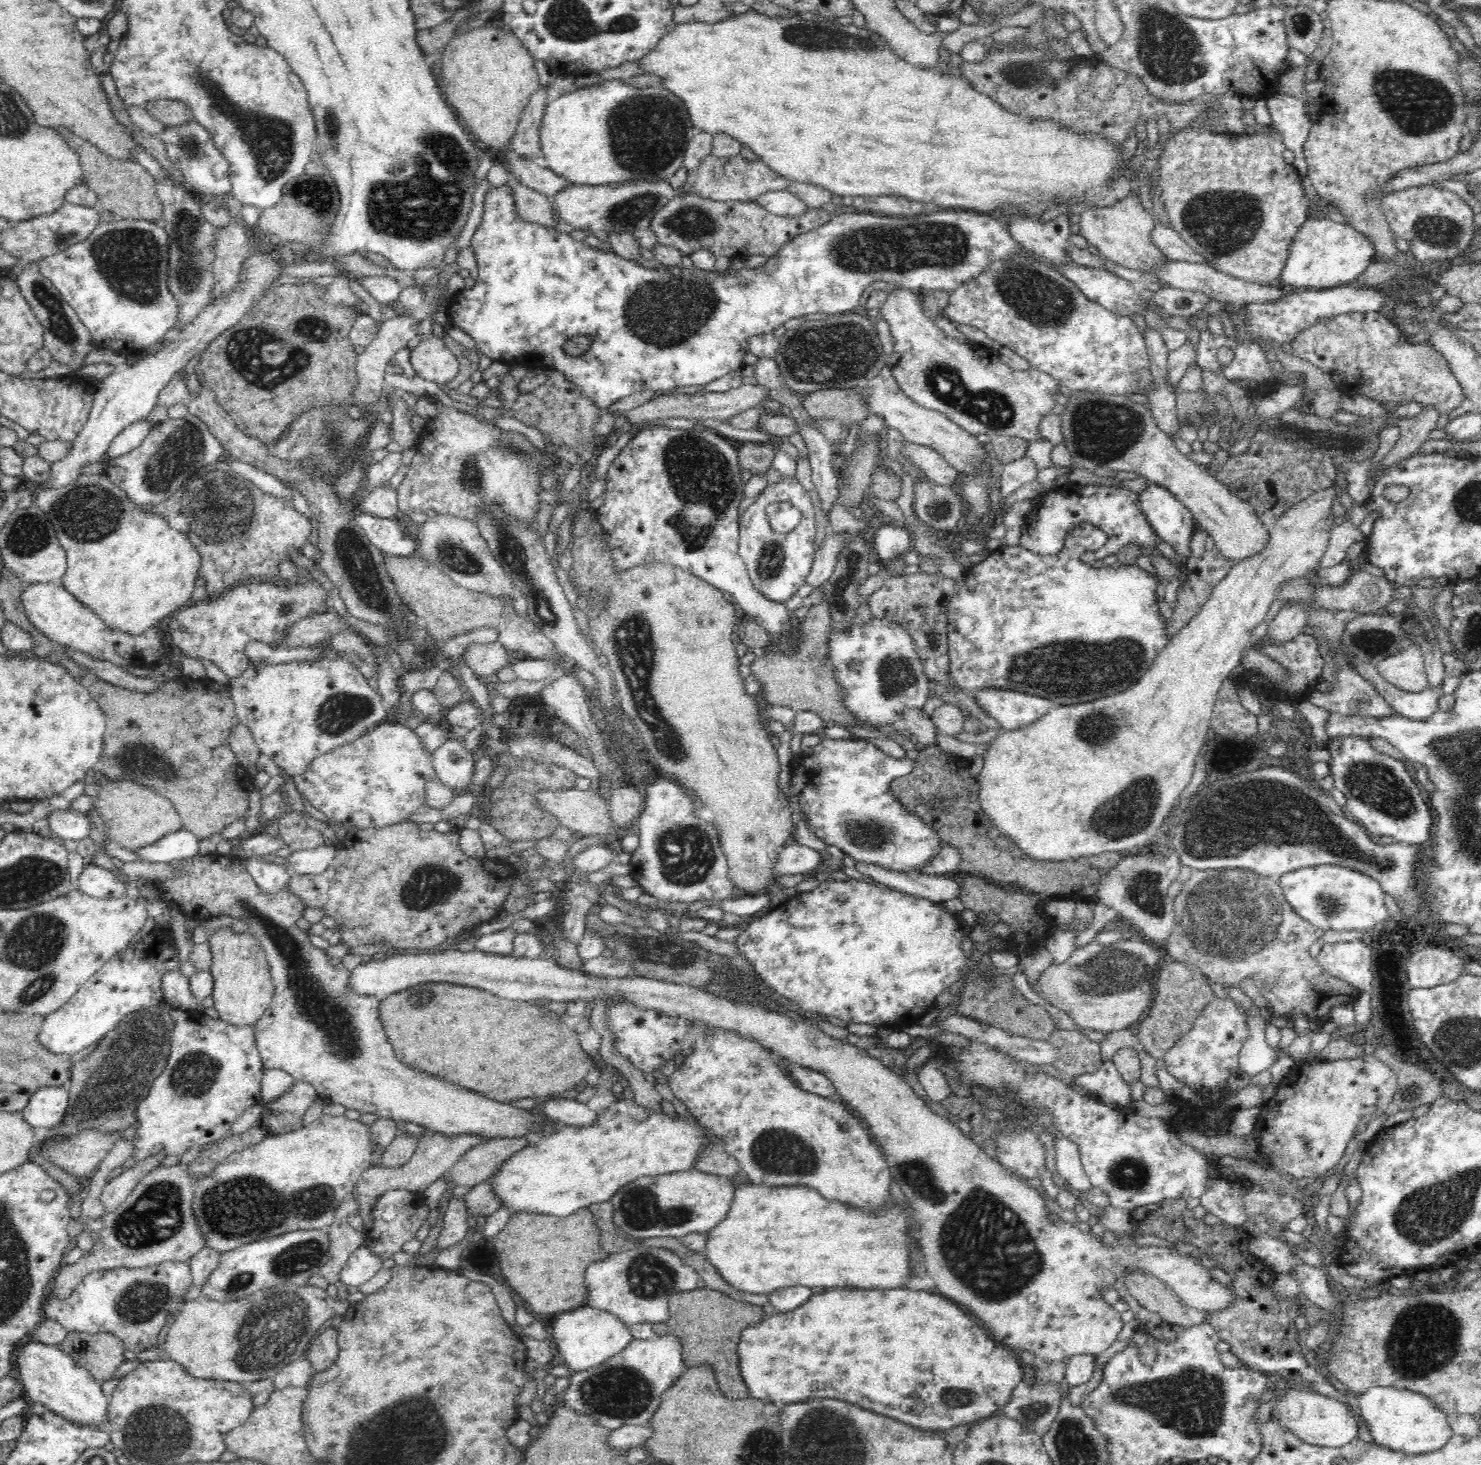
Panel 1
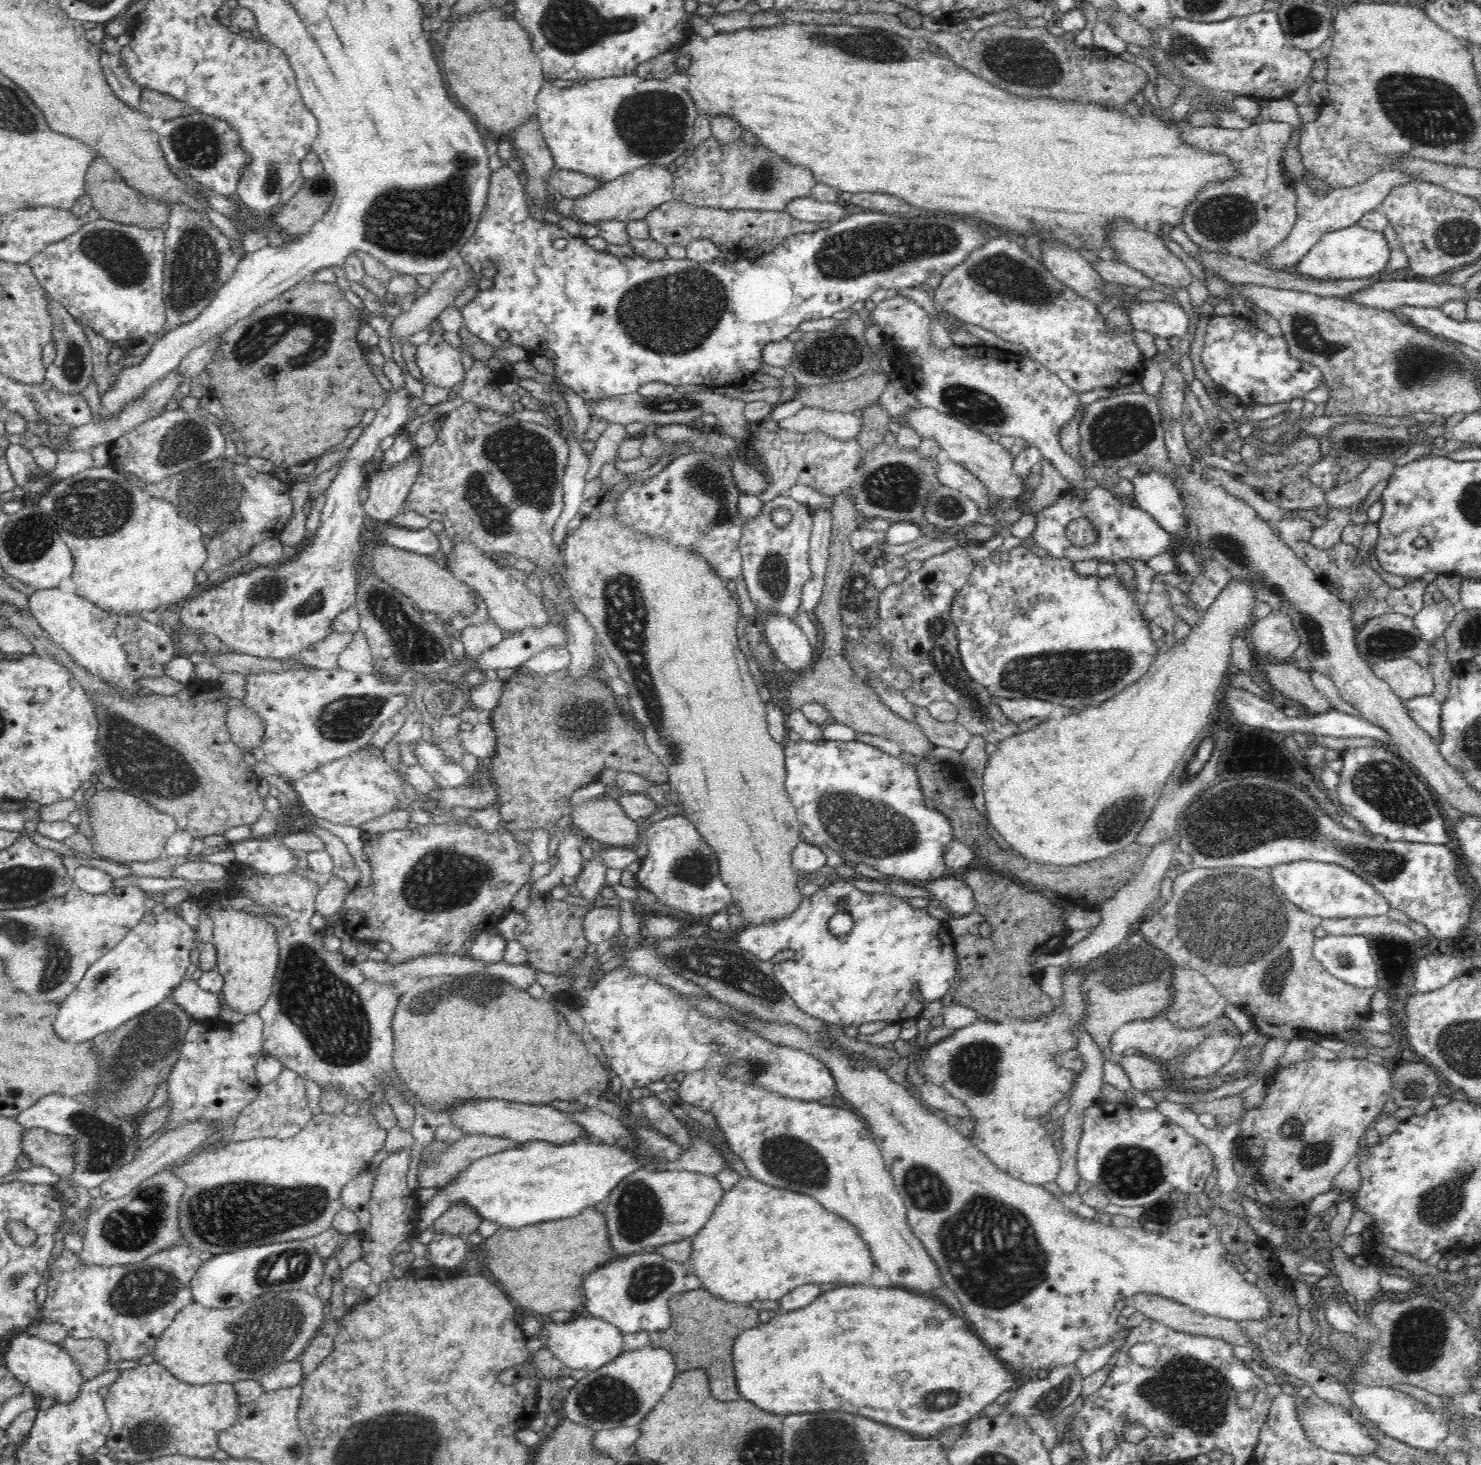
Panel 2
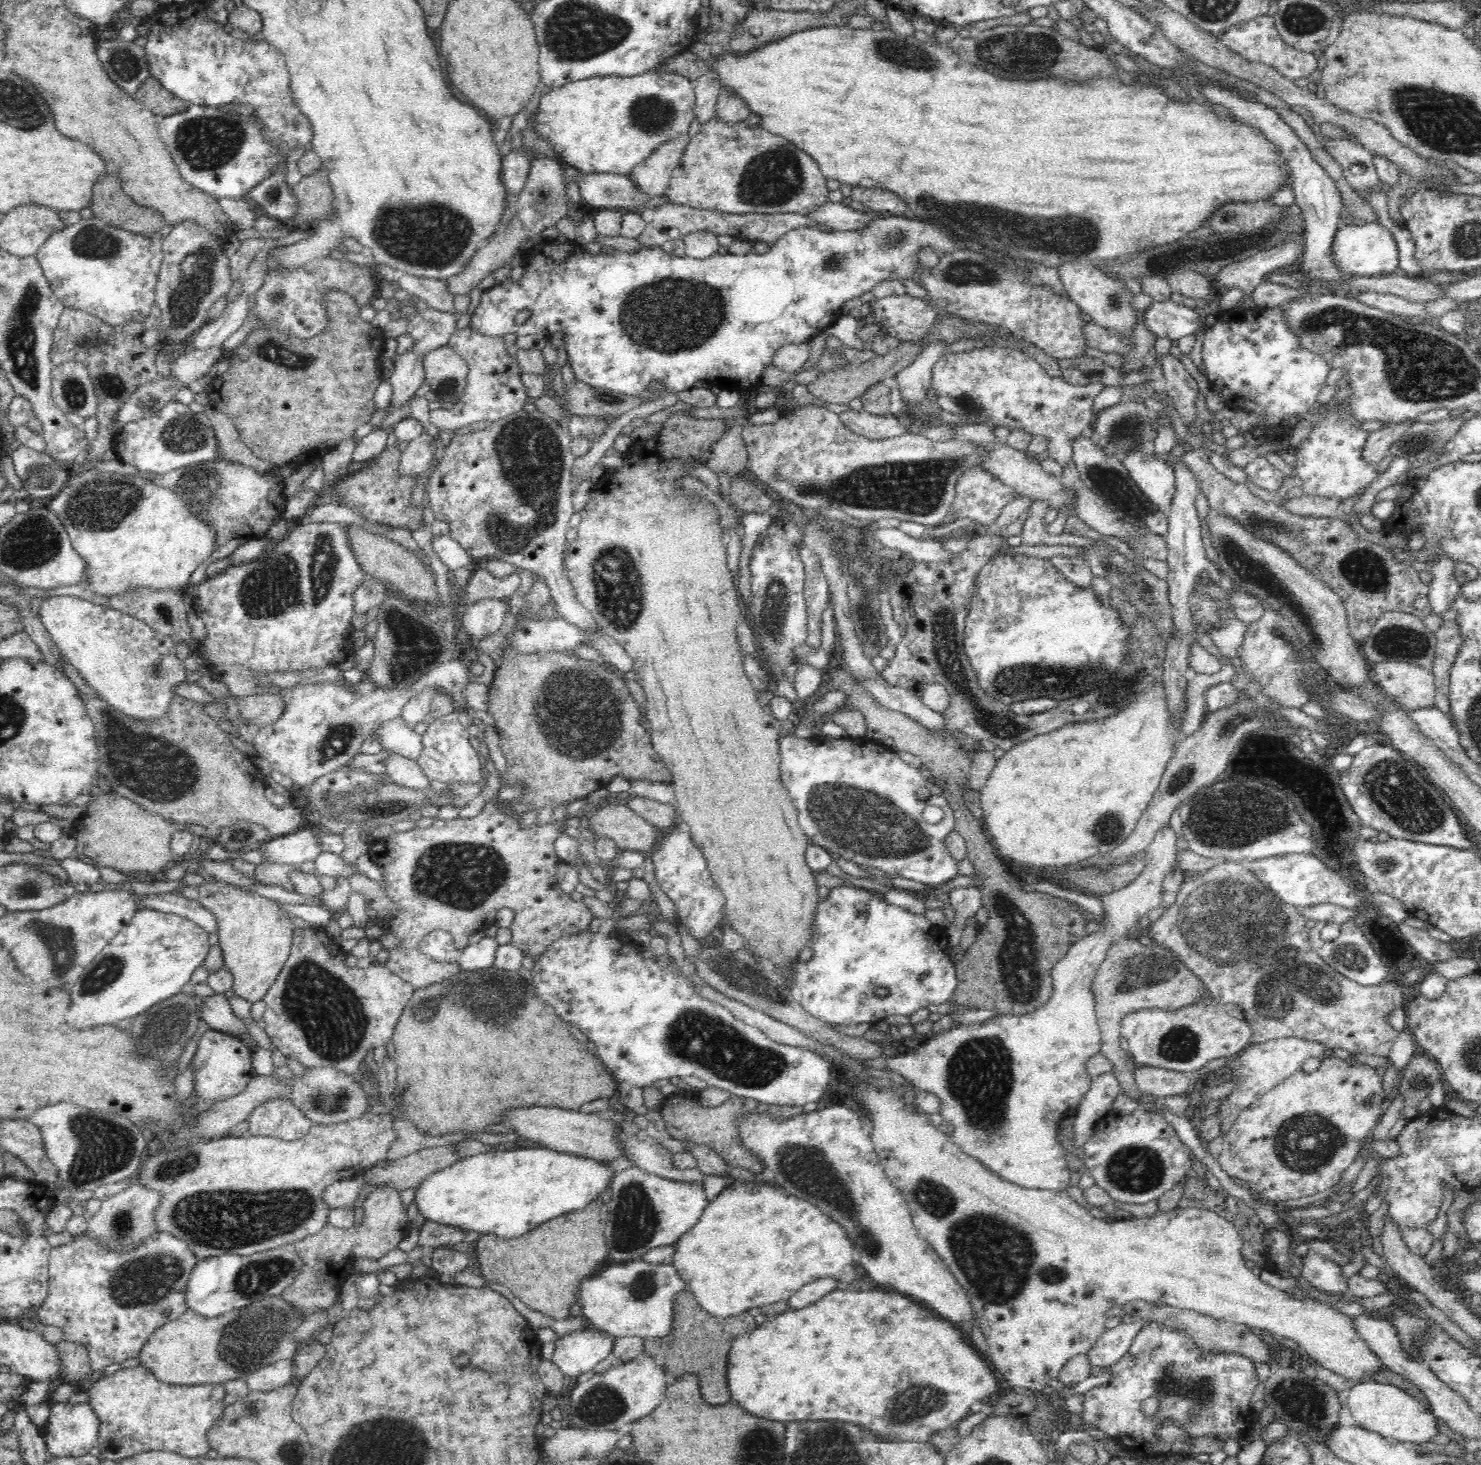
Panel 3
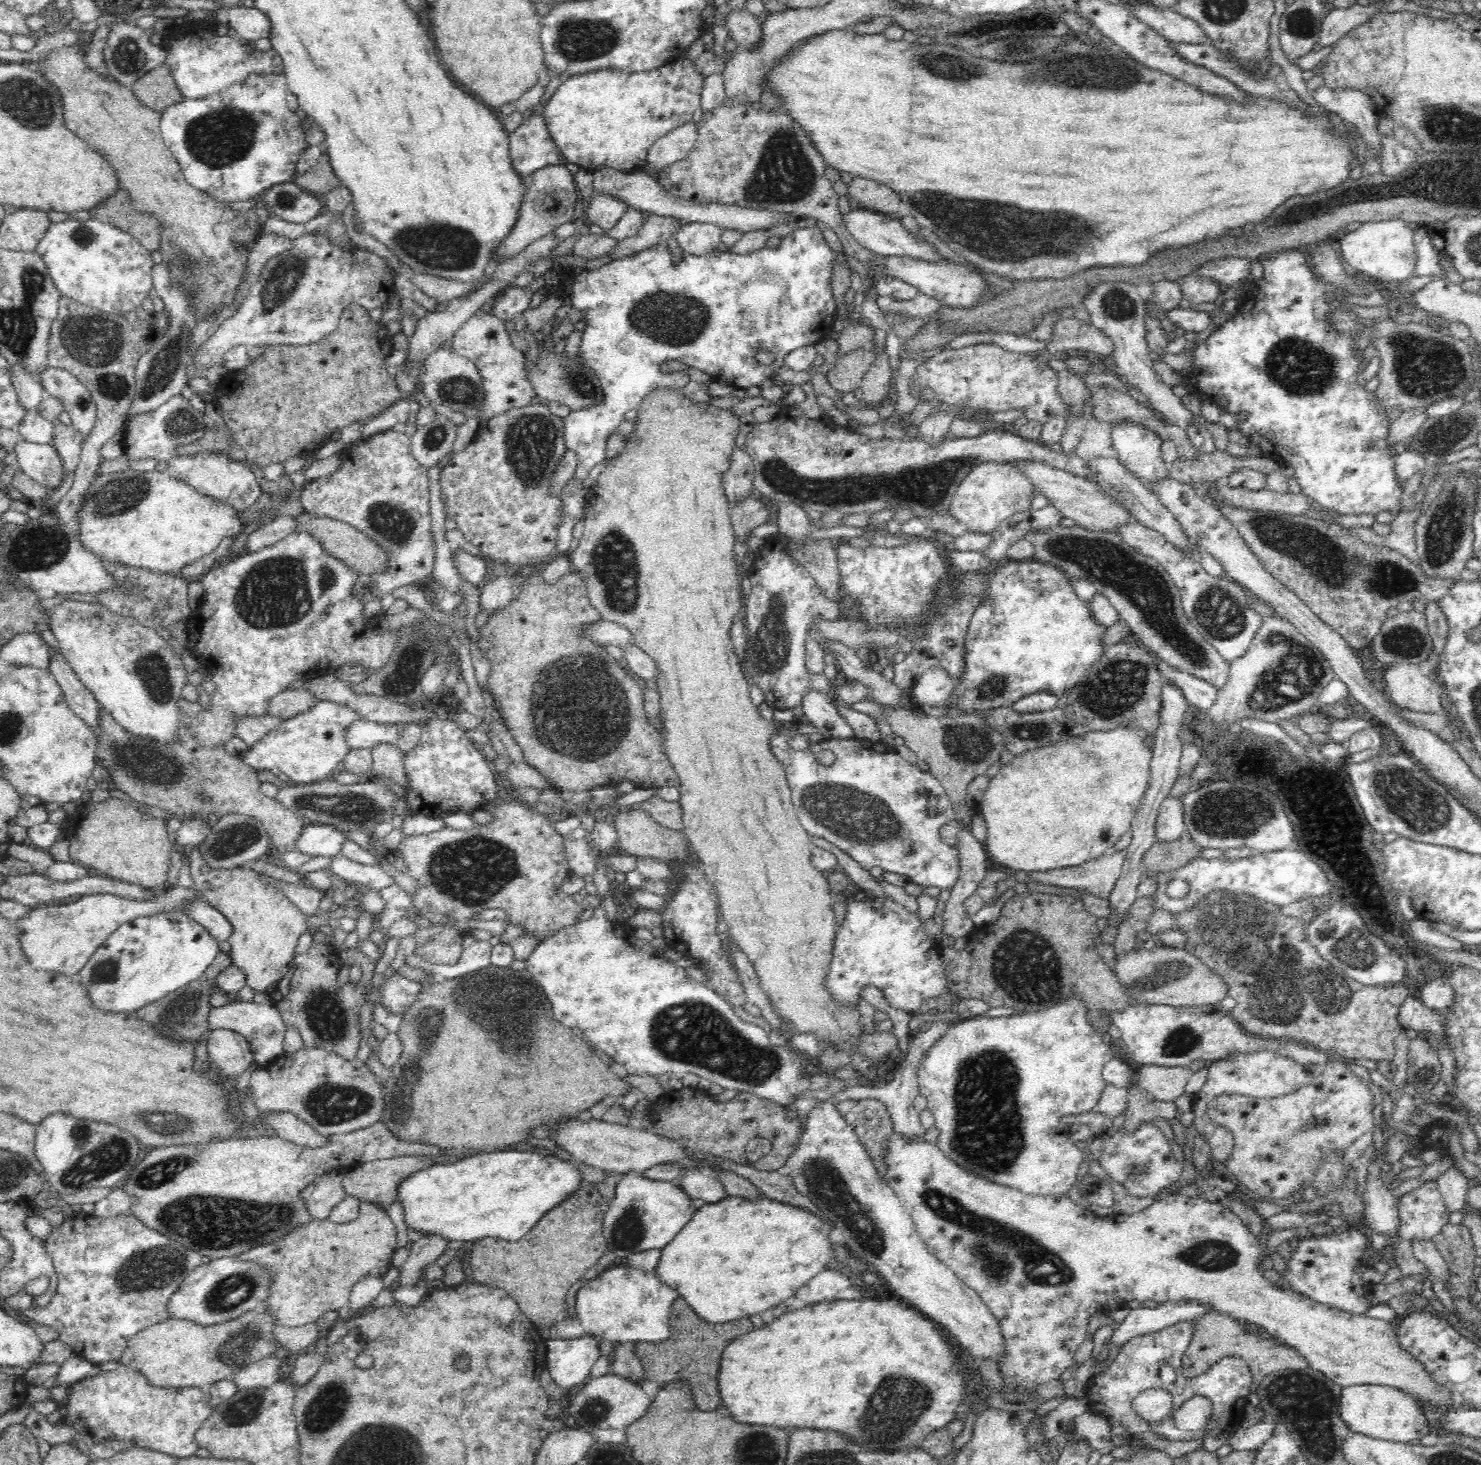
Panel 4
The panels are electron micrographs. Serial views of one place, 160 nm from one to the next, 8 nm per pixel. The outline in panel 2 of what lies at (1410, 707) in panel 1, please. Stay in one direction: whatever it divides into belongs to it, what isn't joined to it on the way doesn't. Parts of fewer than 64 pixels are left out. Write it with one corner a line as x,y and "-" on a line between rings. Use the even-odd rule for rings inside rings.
1419,697
1405,702
1410,716
1438,745
1442,742
1442,710
1444,705
1433,697

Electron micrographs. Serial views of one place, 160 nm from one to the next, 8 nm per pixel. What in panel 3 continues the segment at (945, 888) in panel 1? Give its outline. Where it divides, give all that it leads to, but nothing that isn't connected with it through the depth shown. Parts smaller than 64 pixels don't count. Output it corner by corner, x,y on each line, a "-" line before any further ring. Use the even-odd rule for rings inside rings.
980,887
959,888
949,893
949,903
956,911
954,922
946,928
950,948
958,946
967,921
984,906

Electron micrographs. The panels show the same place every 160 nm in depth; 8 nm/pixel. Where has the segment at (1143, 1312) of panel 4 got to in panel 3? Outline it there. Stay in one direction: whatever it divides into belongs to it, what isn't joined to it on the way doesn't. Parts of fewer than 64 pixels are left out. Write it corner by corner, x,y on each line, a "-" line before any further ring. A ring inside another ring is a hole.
1134,1316
1129,1324
1121,1322
1115,1328
1106,1328
1087,1352
1092,1367
1112,1367
1117,1360
1120,1360
1120,1357
1128,1352
1138,1332
1144,1326
1148,1326
1151,1321
1154,1320

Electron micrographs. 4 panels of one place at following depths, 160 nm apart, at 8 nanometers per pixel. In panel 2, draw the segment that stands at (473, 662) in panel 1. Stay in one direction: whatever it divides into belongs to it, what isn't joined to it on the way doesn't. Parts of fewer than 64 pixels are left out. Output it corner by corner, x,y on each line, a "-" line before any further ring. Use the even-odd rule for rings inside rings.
488,617
481,623
466,625
460,632
459,639
463,643
465,652
469,658
477,659
477,656
498,644
506,632
496,623
496,619

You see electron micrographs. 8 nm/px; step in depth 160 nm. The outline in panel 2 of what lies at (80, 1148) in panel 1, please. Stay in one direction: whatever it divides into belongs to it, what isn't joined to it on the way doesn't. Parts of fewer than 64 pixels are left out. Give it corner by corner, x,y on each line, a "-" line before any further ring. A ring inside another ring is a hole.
44,1128
24,1129
19,1147
31,1161
32,1166
45,1166
52,1174
62,1178
71,1178
74,1172
73,1144
71,1140

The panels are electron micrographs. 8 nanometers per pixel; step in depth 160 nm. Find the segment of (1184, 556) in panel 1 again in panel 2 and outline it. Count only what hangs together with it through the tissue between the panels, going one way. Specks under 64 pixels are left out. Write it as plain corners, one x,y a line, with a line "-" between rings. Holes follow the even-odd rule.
1144,472
1133,479
1135,498
1160,526
1174,535
1185,525
1185,509
1176,480
1162,472

